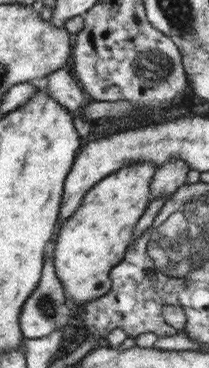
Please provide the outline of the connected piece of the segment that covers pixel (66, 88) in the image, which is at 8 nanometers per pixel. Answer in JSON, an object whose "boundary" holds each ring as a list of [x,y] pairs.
{"boundary":[[[59,68],[45,77],[46,87],[44,91],[54,100],[57,100],[58,104],[64,105],[70,112],[77,112],[86,105],[82,90],[68,76],[66,68]]]}

